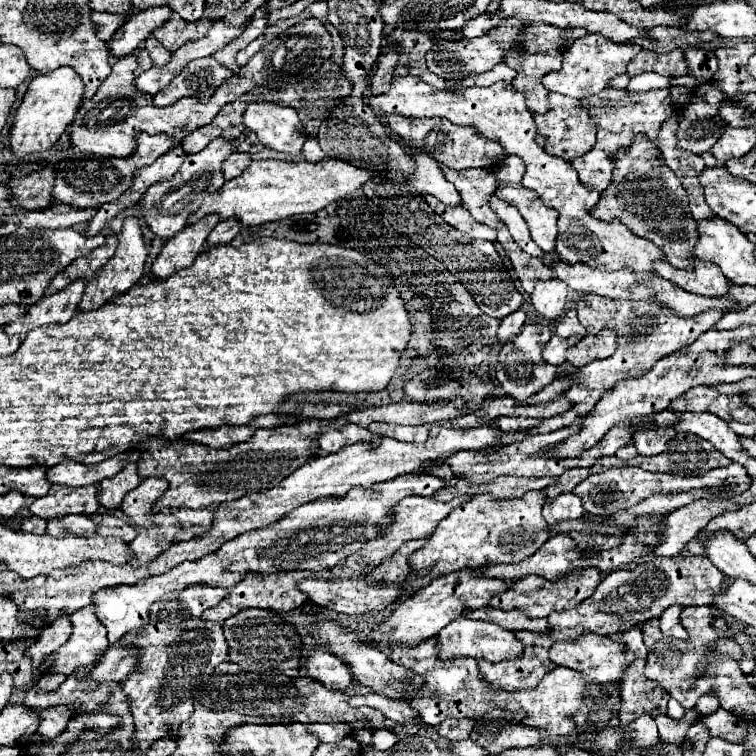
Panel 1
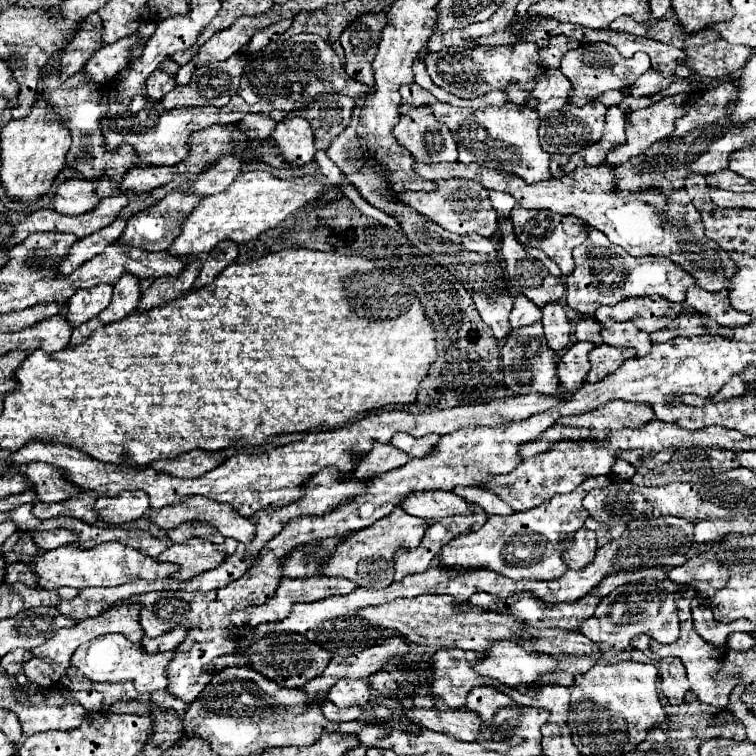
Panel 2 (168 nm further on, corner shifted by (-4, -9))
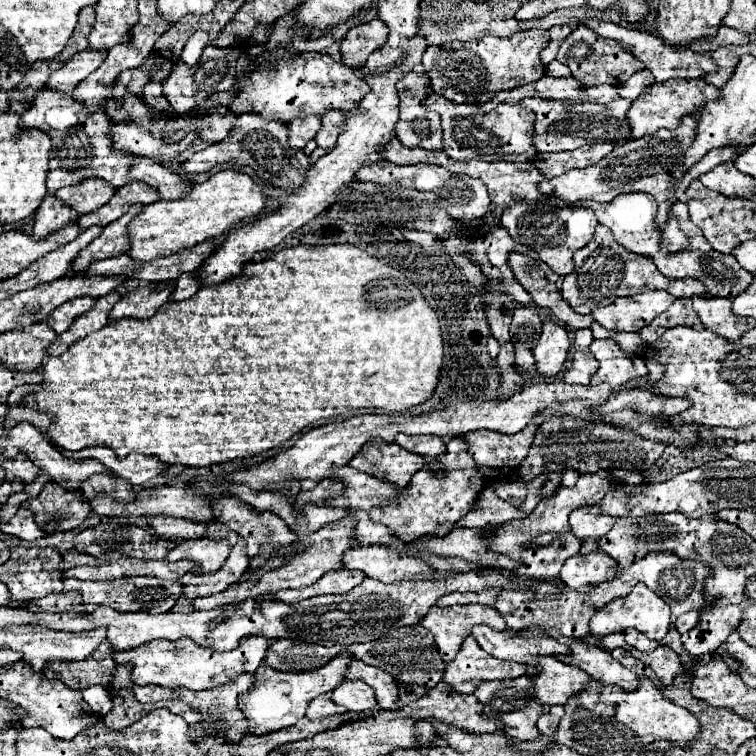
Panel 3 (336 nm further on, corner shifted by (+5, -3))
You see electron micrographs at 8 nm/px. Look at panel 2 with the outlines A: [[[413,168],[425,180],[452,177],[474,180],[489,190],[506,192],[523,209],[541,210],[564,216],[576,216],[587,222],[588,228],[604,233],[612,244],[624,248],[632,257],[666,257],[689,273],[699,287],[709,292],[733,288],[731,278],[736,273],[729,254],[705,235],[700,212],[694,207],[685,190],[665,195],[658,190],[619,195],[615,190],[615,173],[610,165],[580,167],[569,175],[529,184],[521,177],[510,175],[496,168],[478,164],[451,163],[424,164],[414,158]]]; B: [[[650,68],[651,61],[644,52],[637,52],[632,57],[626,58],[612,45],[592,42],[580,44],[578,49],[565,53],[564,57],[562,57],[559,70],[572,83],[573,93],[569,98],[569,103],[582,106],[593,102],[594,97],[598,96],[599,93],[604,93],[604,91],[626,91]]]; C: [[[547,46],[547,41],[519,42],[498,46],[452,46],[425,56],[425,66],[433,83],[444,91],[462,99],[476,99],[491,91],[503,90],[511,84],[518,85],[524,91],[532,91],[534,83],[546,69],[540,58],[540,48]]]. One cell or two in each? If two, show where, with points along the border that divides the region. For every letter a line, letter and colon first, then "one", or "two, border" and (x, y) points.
A: one
B: one
C: one

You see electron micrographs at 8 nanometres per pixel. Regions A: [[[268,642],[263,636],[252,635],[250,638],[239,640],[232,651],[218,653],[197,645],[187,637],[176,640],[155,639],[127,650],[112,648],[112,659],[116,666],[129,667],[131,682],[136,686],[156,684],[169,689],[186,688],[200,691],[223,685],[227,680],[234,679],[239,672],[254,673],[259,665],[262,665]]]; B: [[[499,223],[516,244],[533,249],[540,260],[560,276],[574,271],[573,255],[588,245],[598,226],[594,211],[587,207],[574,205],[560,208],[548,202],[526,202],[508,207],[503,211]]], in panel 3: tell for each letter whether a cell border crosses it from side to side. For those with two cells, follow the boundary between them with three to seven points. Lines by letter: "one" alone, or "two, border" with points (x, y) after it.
A: one
B: one

